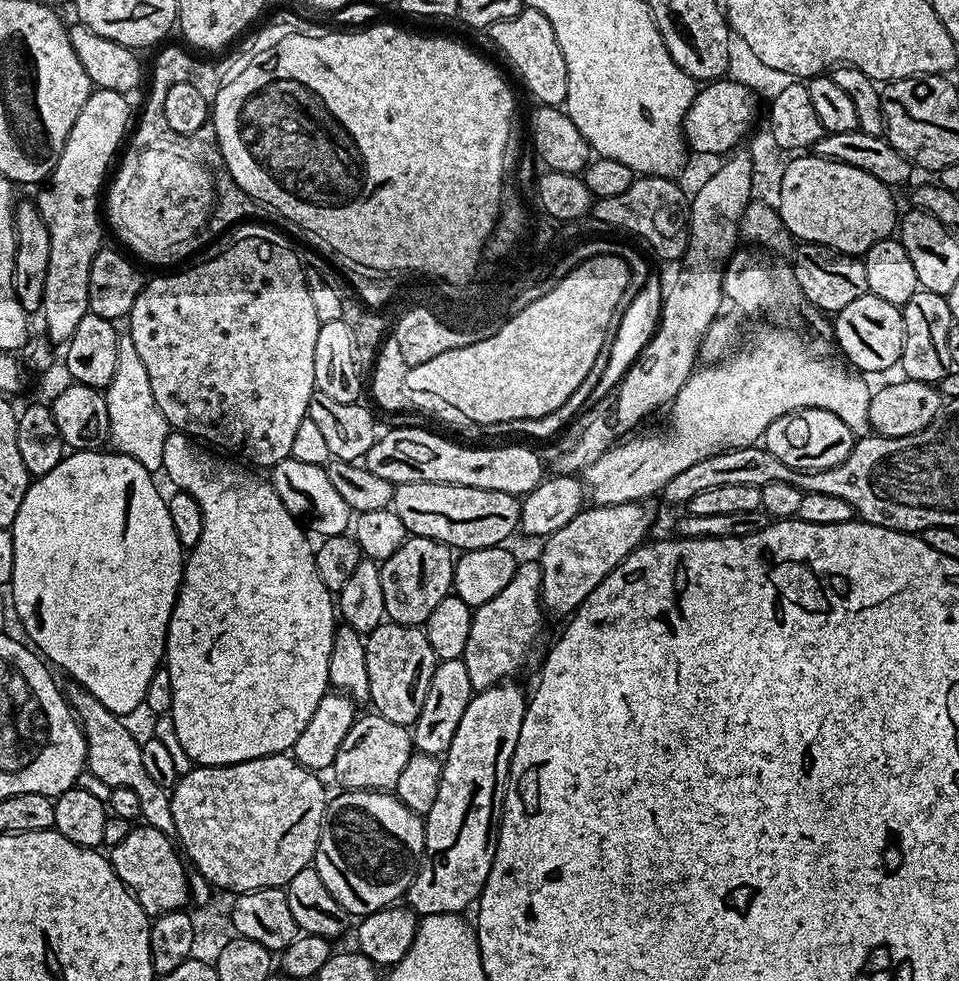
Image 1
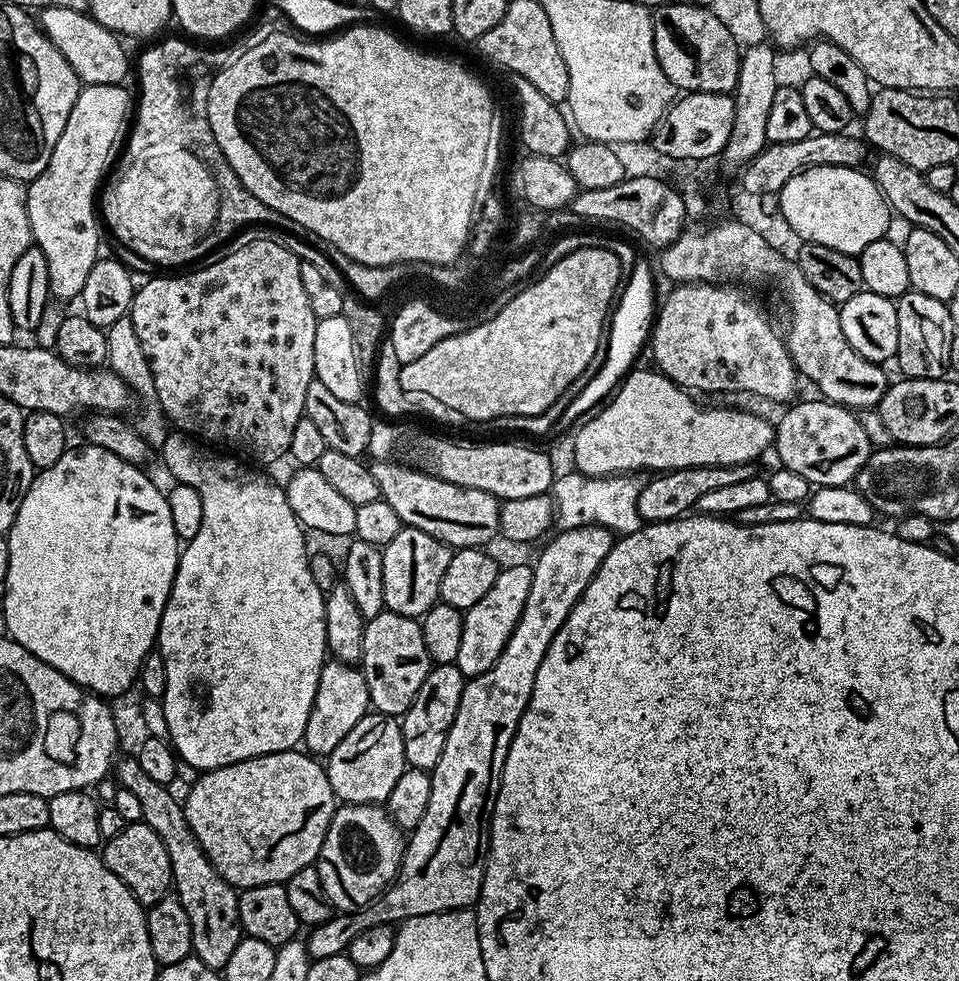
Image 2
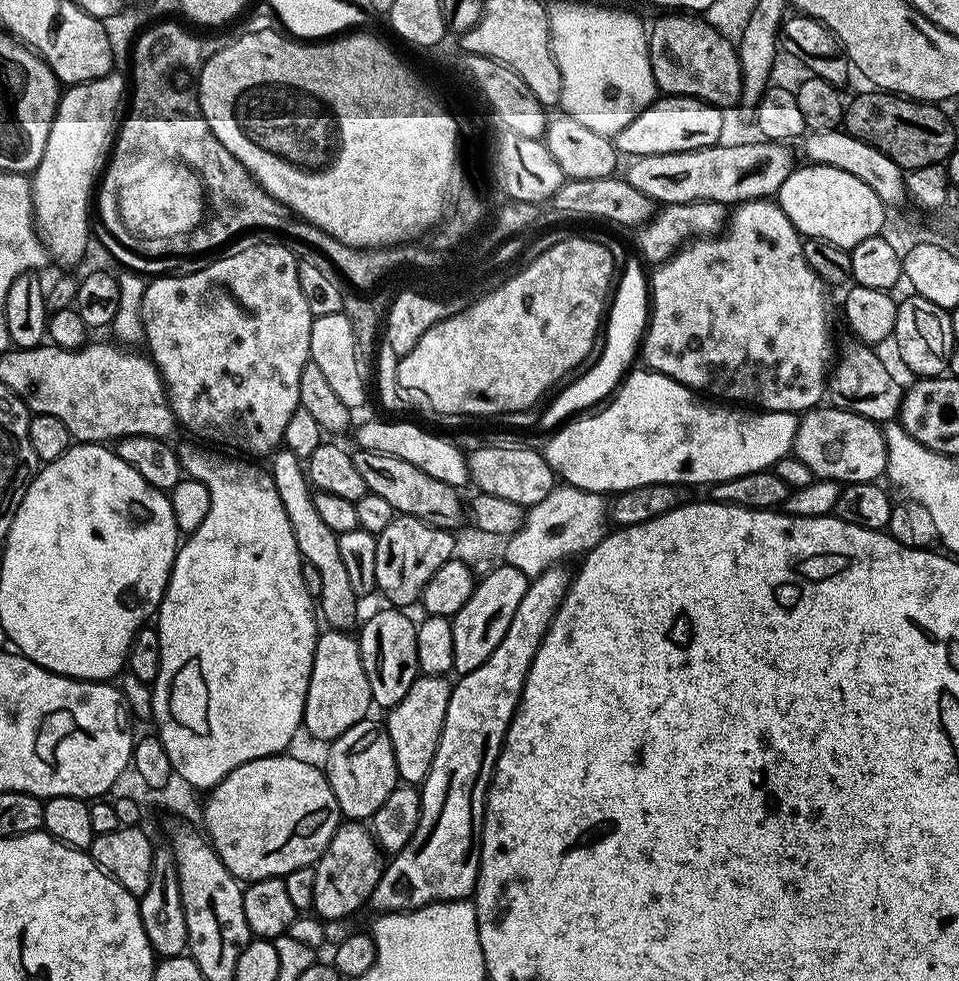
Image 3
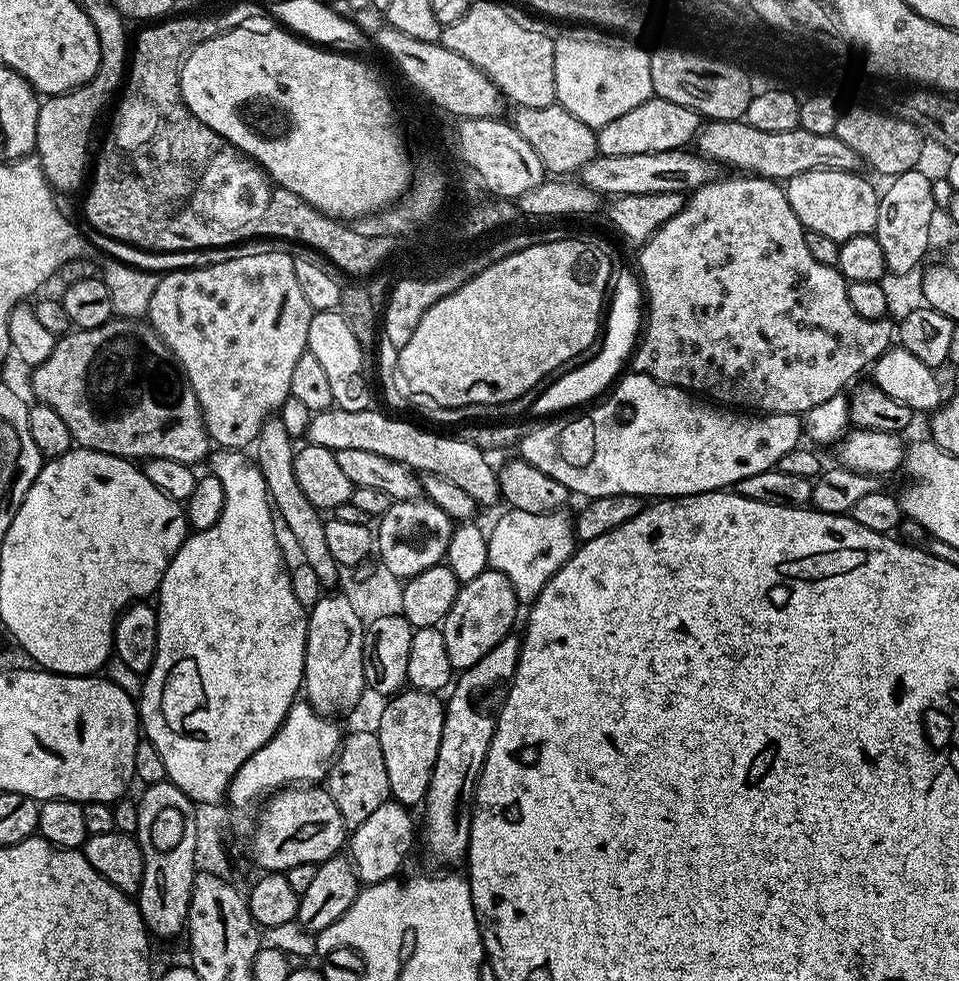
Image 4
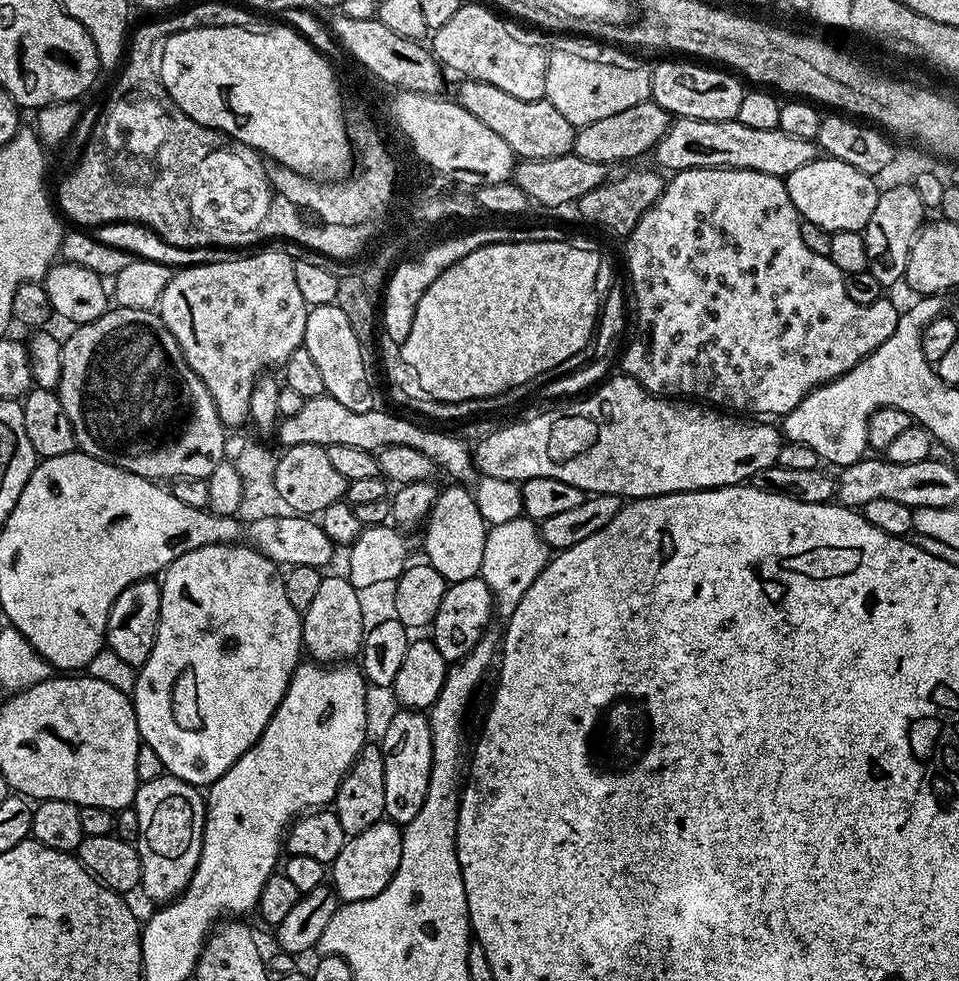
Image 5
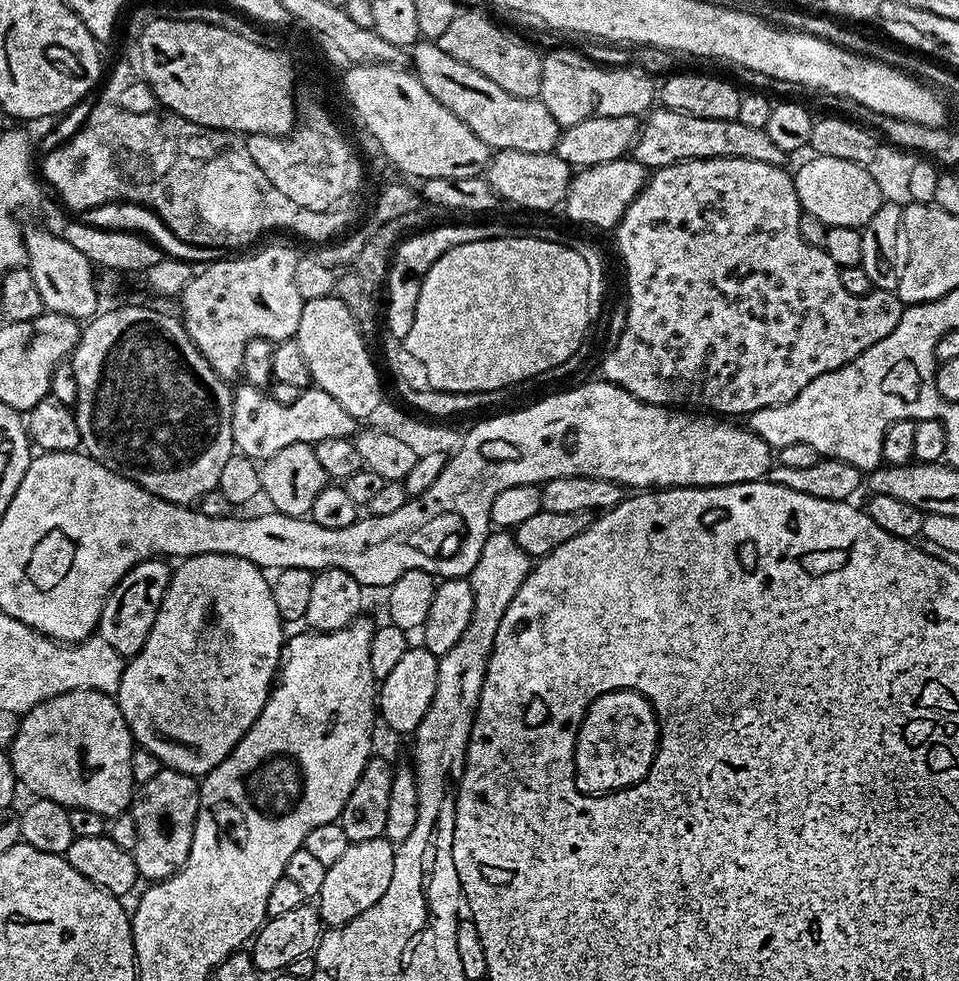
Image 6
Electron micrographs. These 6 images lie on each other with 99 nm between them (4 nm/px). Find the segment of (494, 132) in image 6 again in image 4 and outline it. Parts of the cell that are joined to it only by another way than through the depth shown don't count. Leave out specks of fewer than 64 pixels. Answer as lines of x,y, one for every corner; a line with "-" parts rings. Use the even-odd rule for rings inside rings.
561,104
541,108
517,107
515,111
514,127
526,142
530,142
530,146
534,146
534,154
538,154
545,173
560,178
579,173
580,168
598,154
595,129
586,126
586,122
578,122
578,118
574,118
574,114
567,112

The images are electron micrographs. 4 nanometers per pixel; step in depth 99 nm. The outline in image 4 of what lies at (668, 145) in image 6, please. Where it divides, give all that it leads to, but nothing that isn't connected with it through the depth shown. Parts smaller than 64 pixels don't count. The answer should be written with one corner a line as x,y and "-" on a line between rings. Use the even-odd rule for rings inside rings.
744,119
708,120
696,133
694,148
699,155
717,165
729,164
732,170
752,173
766,180
787,182
798,174
814,170
838,170
839,172
859,173
862,161
846,142
835,134
814,134
797,126
794,130
782,130
770,134
766,130
754,130

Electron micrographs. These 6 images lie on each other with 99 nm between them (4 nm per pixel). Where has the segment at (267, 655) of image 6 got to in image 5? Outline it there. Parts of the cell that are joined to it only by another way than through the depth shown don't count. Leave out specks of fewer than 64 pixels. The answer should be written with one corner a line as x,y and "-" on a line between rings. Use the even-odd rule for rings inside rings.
244,542
207,544
198,550
190,550
182,554
169,568
164,569
159,585
160,621
156,631
154,650
150,650
150,658
144,663
143,668
137,671
136,689
130,694
136,711
140,738
143,743
150,746
150,750
158,753
158,758
162,758
167,775
177,776
178,779
185,780
187,784
211,786
218,778
222,778
222,774
226,774
226,770
230,770
230,766
234,766
234,762
238,762
238,758
242,758
242,754
246,754
246,750
256,745
262,730
266,730
274,710
278,710
288,689
290,678
297,664
302,660
304,643
302,613
294,610
294,606
290,606
290,598
286,598
284,581
278,575
277,565

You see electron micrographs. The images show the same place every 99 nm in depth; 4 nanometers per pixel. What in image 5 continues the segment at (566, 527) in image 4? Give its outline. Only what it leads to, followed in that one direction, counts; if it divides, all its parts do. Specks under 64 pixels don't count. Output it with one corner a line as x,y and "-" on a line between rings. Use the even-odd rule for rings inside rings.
522,514
510,522
494,524
488,528
486,550
482,550
482,566
479,577
486,582
486,586
492,591
492,603
497,617
507,618
514,614
522,594
526,594
526,590
530,590
534,578
538,578
538,574
542,574
542,570
548,564
549,559
550,549
547,542
542,538
537,521
530,520

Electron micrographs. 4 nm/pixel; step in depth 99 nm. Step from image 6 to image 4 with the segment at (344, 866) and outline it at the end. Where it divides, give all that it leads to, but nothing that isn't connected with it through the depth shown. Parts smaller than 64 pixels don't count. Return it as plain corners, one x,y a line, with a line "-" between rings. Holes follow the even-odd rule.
387,799
362,822
362,826
351,829
346,848
350,853
352,867
356,869
356,879
361,885
380,884
391,880
404,864
404,859
412,852
412,843
418,840
418,824
412,821
413,813
397,800

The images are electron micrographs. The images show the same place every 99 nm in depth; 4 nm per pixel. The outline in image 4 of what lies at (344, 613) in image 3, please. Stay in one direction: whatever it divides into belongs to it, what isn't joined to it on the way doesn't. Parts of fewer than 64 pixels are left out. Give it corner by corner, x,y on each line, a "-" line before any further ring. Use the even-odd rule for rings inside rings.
271,416
263,424
259,438
254,445
254,459
262,470
266,480
269,495
272,498
273,507
277,510
281,523
286,524
291,536
297,540
303,554
303,563
313,567
314,574
326,588
332,588
335,584
340,567
335,562
328,544
321,511
303,494
298,486
298,480
294,475
293,458
295,456
294,438
288,435
286,426
283,425
279,416

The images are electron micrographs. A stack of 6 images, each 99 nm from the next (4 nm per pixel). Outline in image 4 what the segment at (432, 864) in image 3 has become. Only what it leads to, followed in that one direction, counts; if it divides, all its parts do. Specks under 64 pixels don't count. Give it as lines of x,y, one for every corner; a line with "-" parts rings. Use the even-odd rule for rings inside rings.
519,635
505,636
494,650
474,662
474,666
463,669
447,693
442,742
438,746
438,758
422,805
422,844
424,840
425,850
440,864
456,864
459,860
461,863
468,855
476,783
480,780
486,754
492,745
500,705
504,703
516,673
520,642

